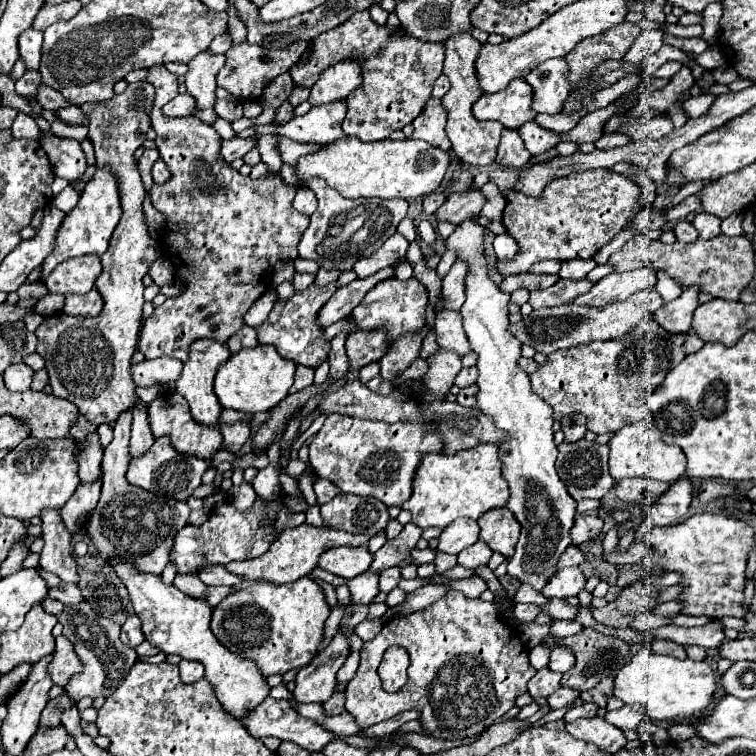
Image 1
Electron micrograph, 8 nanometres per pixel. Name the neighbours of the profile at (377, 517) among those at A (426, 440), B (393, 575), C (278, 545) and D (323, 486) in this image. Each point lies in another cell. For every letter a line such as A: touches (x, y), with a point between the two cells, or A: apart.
A: touches (366, 496)
B: apart
C: touches (347, 531)
D: touches (331, 499)

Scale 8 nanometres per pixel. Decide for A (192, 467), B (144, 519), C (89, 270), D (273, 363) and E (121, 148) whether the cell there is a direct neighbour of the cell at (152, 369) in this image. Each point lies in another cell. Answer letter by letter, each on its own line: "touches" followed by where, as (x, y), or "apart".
A: apart
B: apart
C: apart
D: apart
E: touches (133, 377)

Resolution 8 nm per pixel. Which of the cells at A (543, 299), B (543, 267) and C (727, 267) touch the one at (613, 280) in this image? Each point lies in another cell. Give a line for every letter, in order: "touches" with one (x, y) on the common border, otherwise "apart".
A: touches (582, 293)
B: apart
C: touches (636, 268)

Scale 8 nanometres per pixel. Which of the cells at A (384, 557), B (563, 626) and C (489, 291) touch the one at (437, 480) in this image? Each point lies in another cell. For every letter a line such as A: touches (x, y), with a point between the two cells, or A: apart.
A: touches (416, 525)
B: apart
C: touches (502, 474)

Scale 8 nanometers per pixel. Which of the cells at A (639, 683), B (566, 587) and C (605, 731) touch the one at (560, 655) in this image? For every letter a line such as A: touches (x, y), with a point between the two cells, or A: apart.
A: apart
B: apart
C: apart

